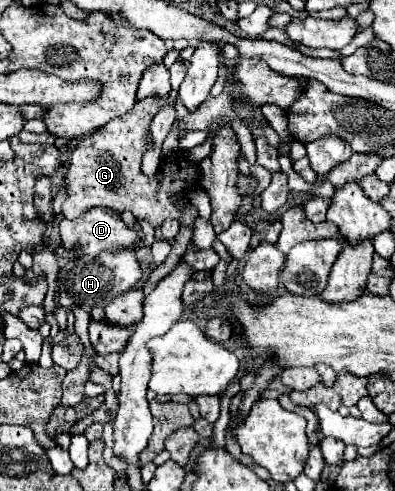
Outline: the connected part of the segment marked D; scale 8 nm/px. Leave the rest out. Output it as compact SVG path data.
M94 208L90 212L86 212L84 216L76 218L76 220L62 220L60 222L60 236L62 236L62 244L64 248L74 254L74 256L96 256L98 252L118 252L118 250L126 250L126 248L134 248L142 238L138 234L138 230L128 228L120 214L114 210L106 210L106 208Z

